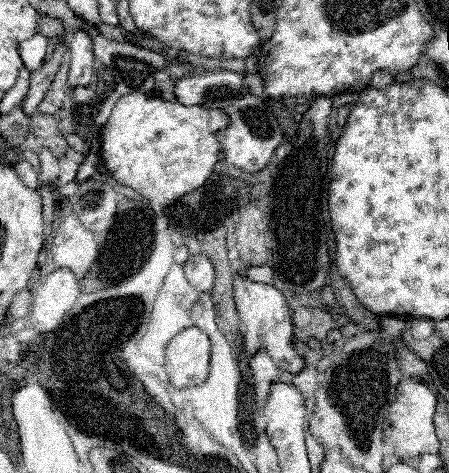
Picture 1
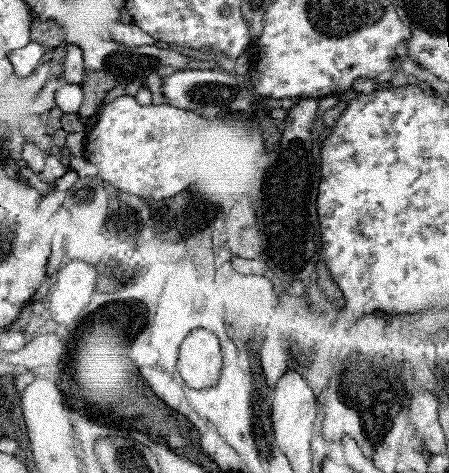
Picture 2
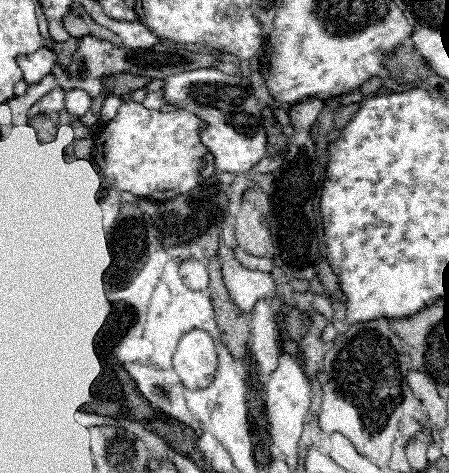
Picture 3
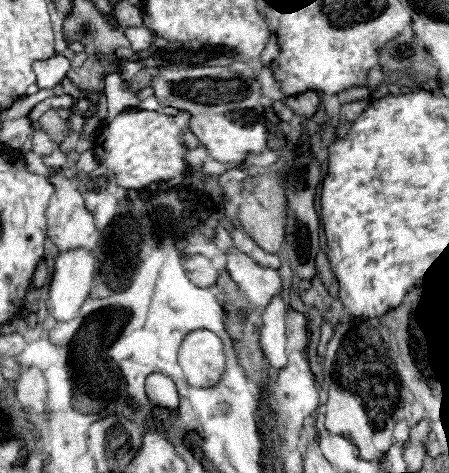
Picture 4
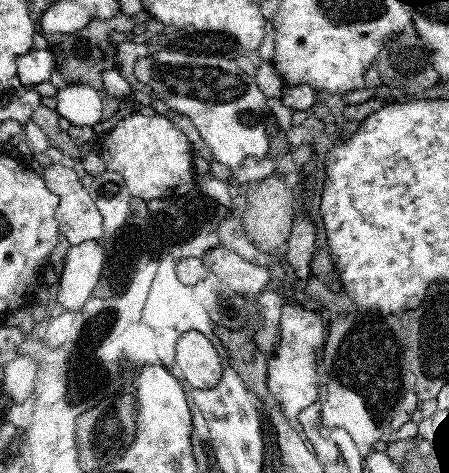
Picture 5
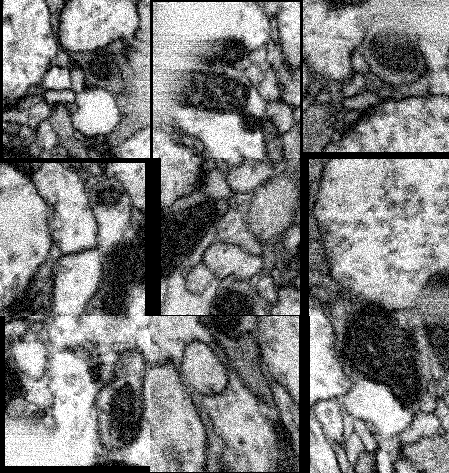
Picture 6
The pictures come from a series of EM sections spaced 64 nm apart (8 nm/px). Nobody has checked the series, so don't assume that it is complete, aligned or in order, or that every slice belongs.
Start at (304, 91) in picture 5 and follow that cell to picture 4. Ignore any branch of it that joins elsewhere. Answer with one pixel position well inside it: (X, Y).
(306, 105)

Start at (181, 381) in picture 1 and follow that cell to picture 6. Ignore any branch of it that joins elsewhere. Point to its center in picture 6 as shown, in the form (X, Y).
(204, 371)

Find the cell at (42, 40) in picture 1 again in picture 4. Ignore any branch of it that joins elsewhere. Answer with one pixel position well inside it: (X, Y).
(51, 73)

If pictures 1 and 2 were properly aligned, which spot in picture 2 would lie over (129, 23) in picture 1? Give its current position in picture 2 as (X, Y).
(123, 23)

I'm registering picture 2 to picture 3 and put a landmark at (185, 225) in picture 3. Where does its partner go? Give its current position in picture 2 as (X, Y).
(177, 223)

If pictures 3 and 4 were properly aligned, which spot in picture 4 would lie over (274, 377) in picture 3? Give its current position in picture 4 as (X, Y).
(281, 383)

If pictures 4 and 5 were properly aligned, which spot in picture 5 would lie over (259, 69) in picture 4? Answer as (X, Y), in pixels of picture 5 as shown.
(254, 63)

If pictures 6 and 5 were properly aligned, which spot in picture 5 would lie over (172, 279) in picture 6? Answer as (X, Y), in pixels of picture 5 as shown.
(162, 266)

